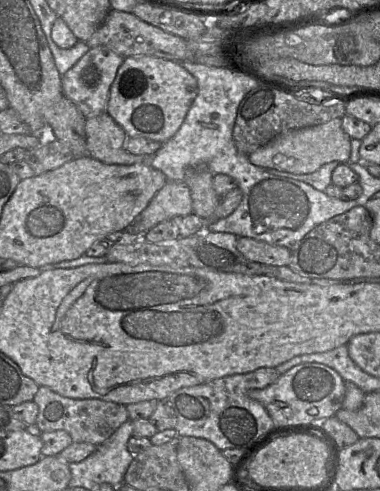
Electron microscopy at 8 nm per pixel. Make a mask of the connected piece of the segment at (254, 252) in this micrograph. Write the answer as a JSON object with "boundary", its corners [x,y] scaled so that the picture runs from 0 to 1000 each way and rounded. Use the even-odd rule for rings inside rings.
{"boundary":[[[653,483],[624,485],[624,507],[655,532],[713,542],[755,542],[766,530],[766,509],[721,501]]]}

